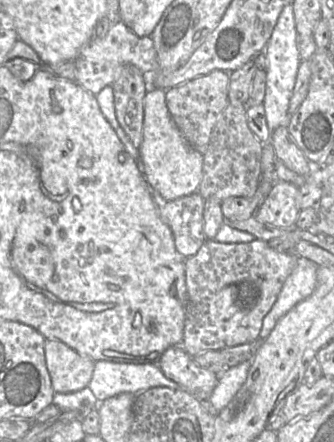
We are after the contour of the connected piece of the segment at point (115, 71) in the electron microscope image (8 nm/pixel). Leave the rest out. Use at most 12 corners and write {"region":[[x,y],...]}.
{"region":[[115,20],[74,64],[75,81],[94,95],[126,64],[149,78],[159,70],[152,37]]}

